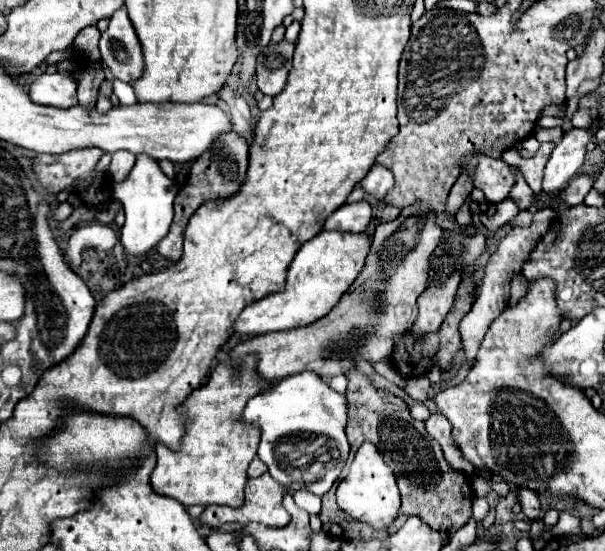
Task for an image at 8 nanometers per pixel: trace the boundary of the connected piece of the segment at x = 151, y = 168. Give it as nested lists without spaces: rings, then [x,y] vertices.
[[[139,155],[135,167],[123,183],[113,183],[113,197],[123,203],[125,225],[121,227],[121,245],[127,257],[143,257],[167,235],[173,219],[173,199],[177,195],[177,185],[173,179],[165,177],[159,163],[149,155]]]

